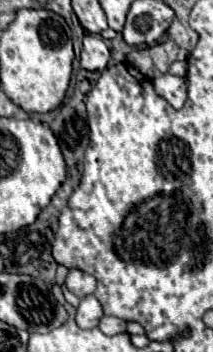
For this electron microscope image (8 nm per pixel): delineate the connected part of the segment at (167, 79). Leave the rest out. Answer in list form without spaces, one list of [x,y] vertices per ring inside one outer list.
[[[163,74],[153,80],[153,88],[163,96],[175,110],[179,110],[187,100],[187,80],[173,74]]]

